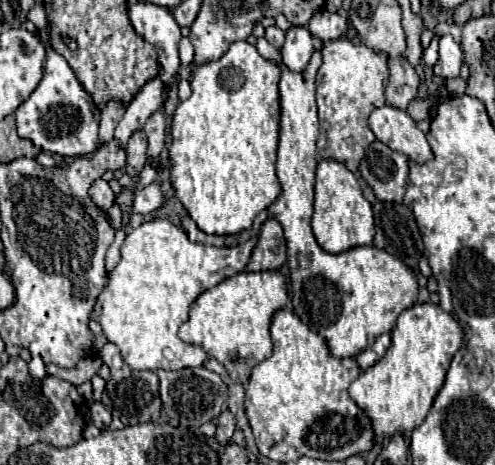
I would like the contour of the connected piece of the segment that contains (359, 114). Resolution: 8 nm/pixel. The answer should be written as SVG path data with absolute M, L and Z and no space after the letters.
M346 37L326 41L322 47L322 67L316 75L316 105L320 119L318 155L344 163L352 173L358 173L358 163L366 147L376 139L368 127L368 117L376 107L386 103L384 85L388 79L388 53L374 53L366 45L354 45Z

